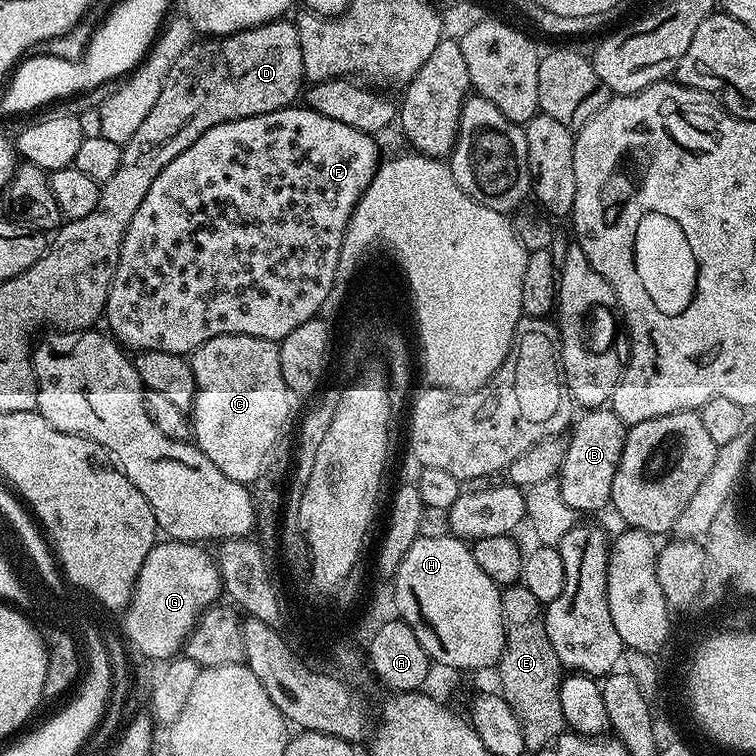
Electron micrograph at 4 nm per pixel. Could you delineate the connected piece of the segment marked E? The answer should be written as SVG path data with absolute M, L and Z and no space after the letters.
M521 584L509 585L503 589L501 600L504 650L496 668L501 684L498 688L519 720L525 749L539 752L563 735L566 728L561 702L564 669L558 662L558 654L555 653L550 638L547 637L544 606L534 594Z

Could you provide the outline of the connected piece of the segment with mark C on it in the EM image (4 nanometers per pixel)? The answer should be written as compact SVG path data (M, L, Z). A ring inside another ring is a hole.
M226 334L198 346L191 353L190 363L196 383L196 397L190 409L190 432L194 443L218 470L222 470L222 474L226 474L226 478L251 485L263 468L265 455L284 436L288 411L292 408L288 401L289 390L282 378L279 343L246 334Z

